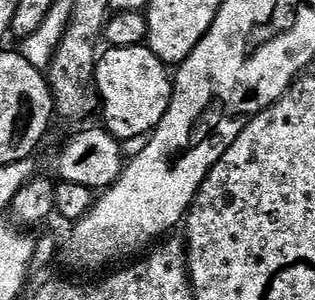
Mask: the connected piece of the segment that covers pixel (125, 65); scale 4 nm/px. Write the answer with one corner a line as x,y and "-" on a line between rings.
143,44
108,47
99,54
95,78
102,114
104,113
102,125
113,137
143,138
159,125
172,102
174,84
170,73
164,69
167,69
165,62

